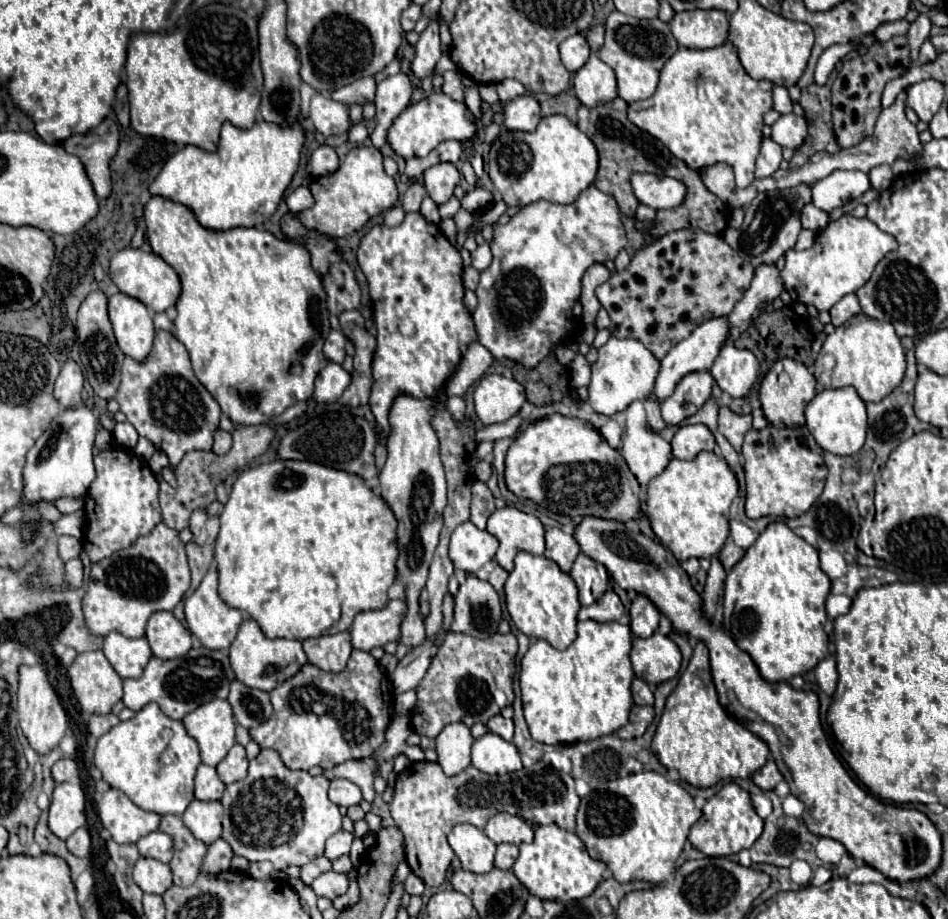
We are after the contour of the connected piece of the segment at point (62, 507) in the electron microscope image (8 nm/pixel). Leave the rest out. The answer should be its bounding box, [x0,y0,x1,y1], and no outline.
[53,499,81,513]

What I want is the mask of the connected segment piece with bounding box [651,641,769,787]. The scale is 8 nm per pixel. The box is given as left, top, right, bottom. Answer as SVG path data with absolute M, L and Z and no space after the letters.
M697 641L685 673L667 697L651 751L665 767L677 769L681 779L693 787L713 787L721 779L745 779L759 771L769 757L767 743L723 711L711 677L709 649L703 641Z

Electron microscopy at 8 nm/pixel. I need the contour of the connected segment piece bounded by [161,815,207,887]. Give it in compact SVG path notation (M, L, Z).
M165 815L161 821L161 831L173 835L175 841L175 855L169 861L173 871L173 885L193 885L199 877L203 857L207 855L207 845L193 837L193 833L183 825L179 815Z

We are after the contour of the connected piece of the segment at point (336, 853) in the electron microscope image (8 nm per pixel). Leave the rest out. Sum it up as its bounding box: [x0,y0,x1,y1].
[325,829,355,861]

